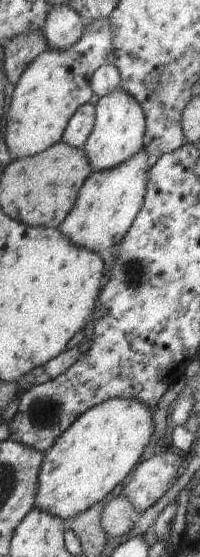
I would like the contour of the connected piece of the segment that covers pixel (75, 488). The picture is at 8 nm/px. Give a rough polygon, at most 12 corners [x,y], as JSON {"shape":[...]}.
{"shape":[[85,411],[44,452],[34,508],[66,521],[121,484],[155,422]]}

